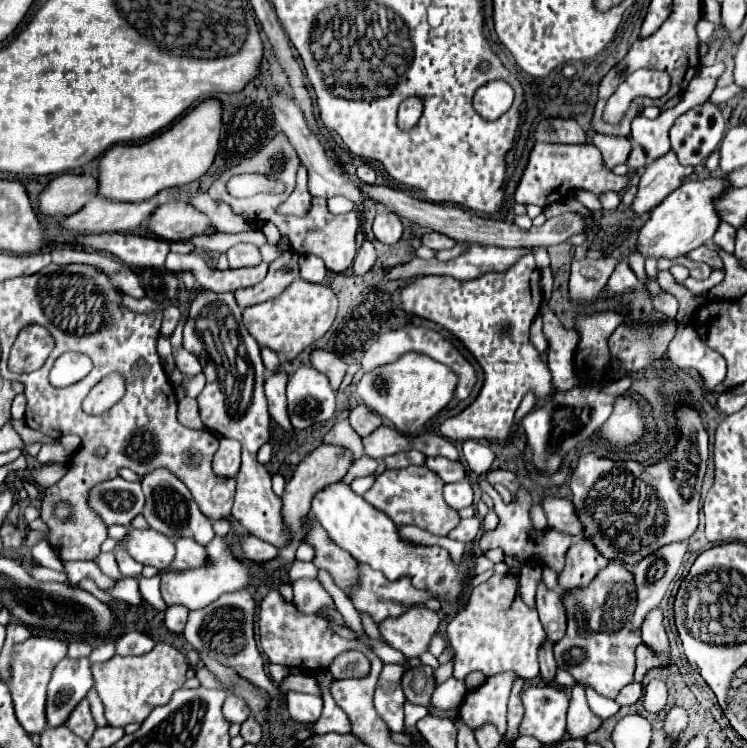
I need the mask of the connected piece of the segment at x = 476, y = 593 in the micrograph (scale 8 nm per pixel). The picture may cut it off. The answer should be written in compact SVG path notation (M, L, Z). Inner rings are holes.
M493 575L489 581L475 587L467 607L449 623L447 635L455 649L453 675L461 681L473 671L481 671L487 677L503 671L515 671L525 679L535 679L539 675L539 647L545 643L547 635L537 611L531 611L521 601L519 581L513 575Z

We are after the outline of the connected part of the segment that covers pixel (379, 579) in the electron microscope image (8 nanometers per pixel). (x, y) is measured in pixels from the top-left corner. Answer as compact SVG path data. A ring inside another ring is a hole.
M359 563L359 565L357 565L357 571L359 571L357 583L349 589L347 597L351 599L351 603L355 605L355 609L357 609L359 613L371 615L371 619L375 621L375 625L379 625L379 623L381 623L383 619L387 619L387 617L399 617L399 615L403 615L405 611L409 611L411 607L415 607L415 605L419 605L419 603L431 601L431 593L413 587L411 579L405 577L405 575L399 577L395 583L391 583L391 581L385 579L383 573L373 571L373 569L367 567L365 563Z

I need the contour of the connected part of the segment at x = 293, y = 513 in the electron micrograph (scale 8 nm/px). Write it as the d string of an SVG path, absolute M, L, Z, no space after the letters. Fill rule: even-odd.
M323 443L297 465L297 469L295 469L295 473L293 473L291 481L287 483L287 489L281 497L283 499L283 519L285 519L285 523L289 525L289 529L293 533L297 533L303 527L303 523L309 515L309 505L311 505L313 495L317 491L321 491L323 487L327 487L329 483L341 481L345 477L347 469L353 465L353 461L355 461L355 457L351 455L351 451L347 451L343 447L337 447L337 445Z

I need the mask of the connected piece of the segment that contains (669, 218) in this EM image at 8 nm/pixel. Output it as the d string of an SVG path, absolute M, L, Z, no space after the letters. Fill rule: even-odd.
M727 175L723 177L707 177L699 181L685 181L679 189L675 189L661 205L657 205L651 213L647 223L639 231L639 243L637 249L647 257L667 257L675 259L681 255L687 255L689 251L701 247L703 243L709 243L715 235L715 231L721 225L719 209L715 203L719 197L731 187L731 181Z

